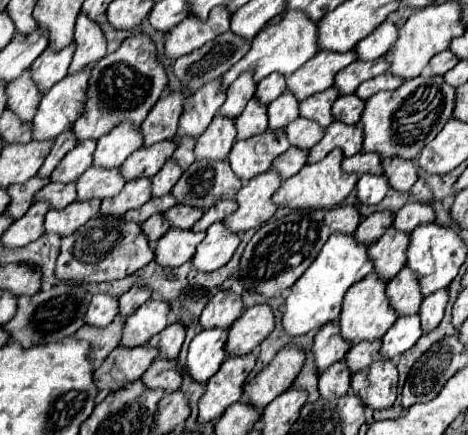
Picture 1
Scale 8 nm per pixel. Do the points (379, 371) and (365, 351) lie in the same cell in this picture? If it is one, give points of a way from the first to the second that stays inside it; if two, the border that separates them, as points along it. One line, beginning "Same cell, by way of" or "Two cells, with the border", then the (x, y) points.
Two cells, with the border (351, 375), (356, 374), (356, 372), (360, 372), (360, 370), (365, 370), (366, 368), (369, 368), (380, 357)

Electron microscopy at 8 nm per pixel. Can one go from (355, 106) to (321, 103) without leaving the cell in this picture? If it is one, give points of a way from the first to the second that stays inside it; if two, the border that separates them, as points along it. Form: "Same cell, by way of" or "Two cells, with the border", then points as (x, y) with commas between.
Two cells, with the border (333, 121), (331, 109), (334, 105), (334, 102), (339, 98), (339, 96)

